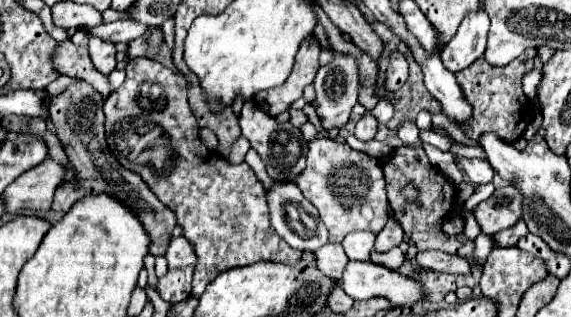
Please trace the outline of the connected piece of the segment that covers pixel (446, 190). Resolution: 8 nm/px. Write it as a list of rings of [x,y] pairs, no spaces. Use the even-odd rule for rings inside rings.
[[[412,145],[396,147],[394,153],[390,155],[390,159],[384,163],[384,177],[388,181],[388,199],[390,199],[390,205],[394,211],[394,221],[404,229],[408,239],[414,241],[418,251],[440,249],[440,251],[454,253],[454,255],[468,259],[468,263],[472,267],[480,267],[478,263],[474,263],[474,257],[472,257],[474,241],[468,239],[464,233],[448,235],[442,229],[444,217],[454,211],[456,187],[428,161],[422,147],[412,147]],[[408,179],[414,181],[414,185],[420,189],[420,201],[416,201],[416,205],[408,205],[408,201],[404,201],[404,197],[400,197],[400,185],[404,185],[404,181],[408,181]]]

